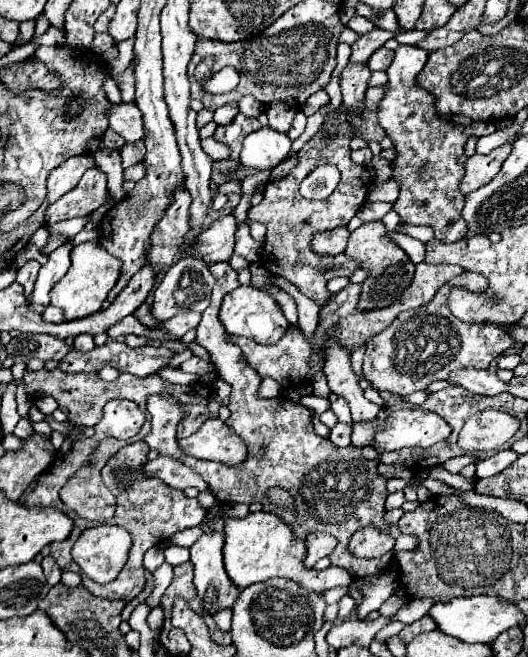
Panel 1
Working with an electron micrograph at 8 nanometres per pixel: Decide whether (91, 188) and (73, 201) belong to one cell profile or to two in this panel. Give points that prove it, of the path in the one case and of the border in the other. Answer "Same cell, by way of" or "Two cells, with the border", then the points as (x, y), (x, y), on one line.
Same cell, by way of (83, 195)

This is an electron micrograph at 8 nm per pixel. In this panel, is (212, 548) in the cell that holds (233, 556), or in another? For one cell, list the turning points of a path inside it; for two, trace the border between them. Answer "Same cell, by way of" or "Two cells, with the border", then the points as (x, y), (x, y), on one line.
Two cells, with the border (221, 529), (224, 531), (225, 536), (223, 563), (230, 580), (239, 589)

